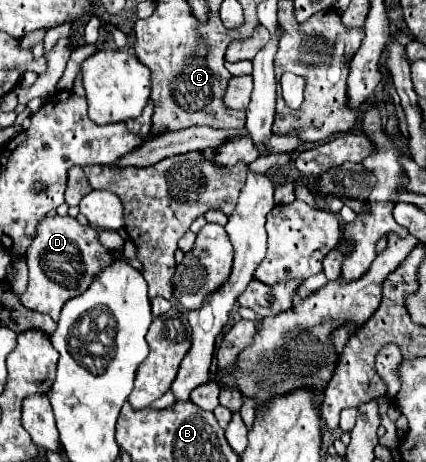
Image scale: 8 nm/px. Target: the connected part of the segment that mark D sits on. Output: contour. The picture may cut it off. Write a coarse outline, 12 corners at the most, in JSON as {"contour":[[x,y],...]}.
{"contour":[[44,217],[20,301],[58,321],[112,253],[90,225]]}

